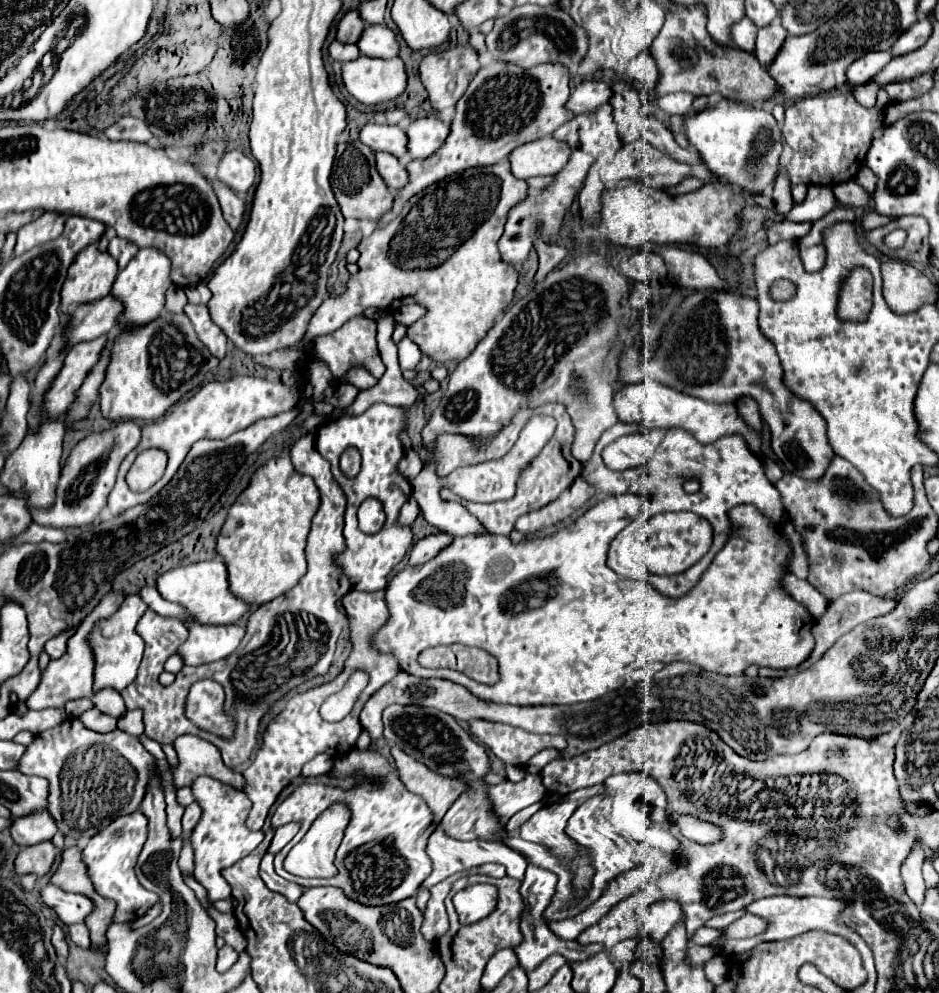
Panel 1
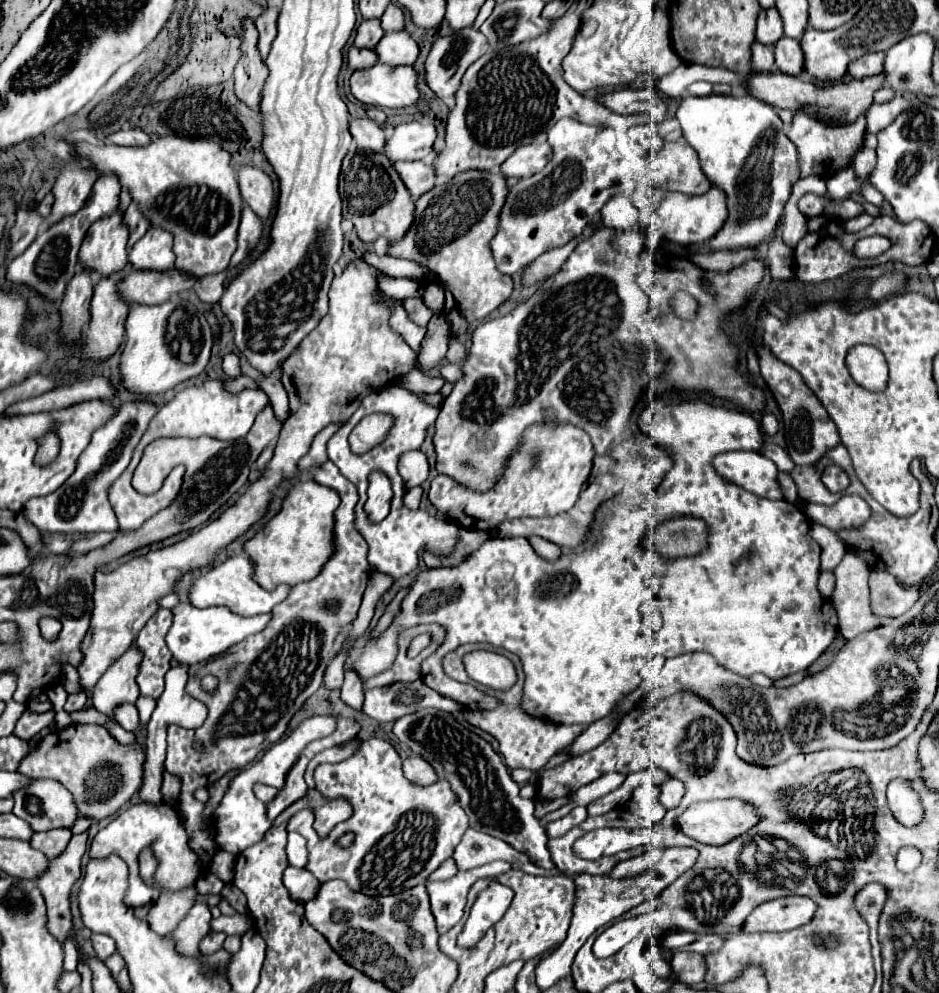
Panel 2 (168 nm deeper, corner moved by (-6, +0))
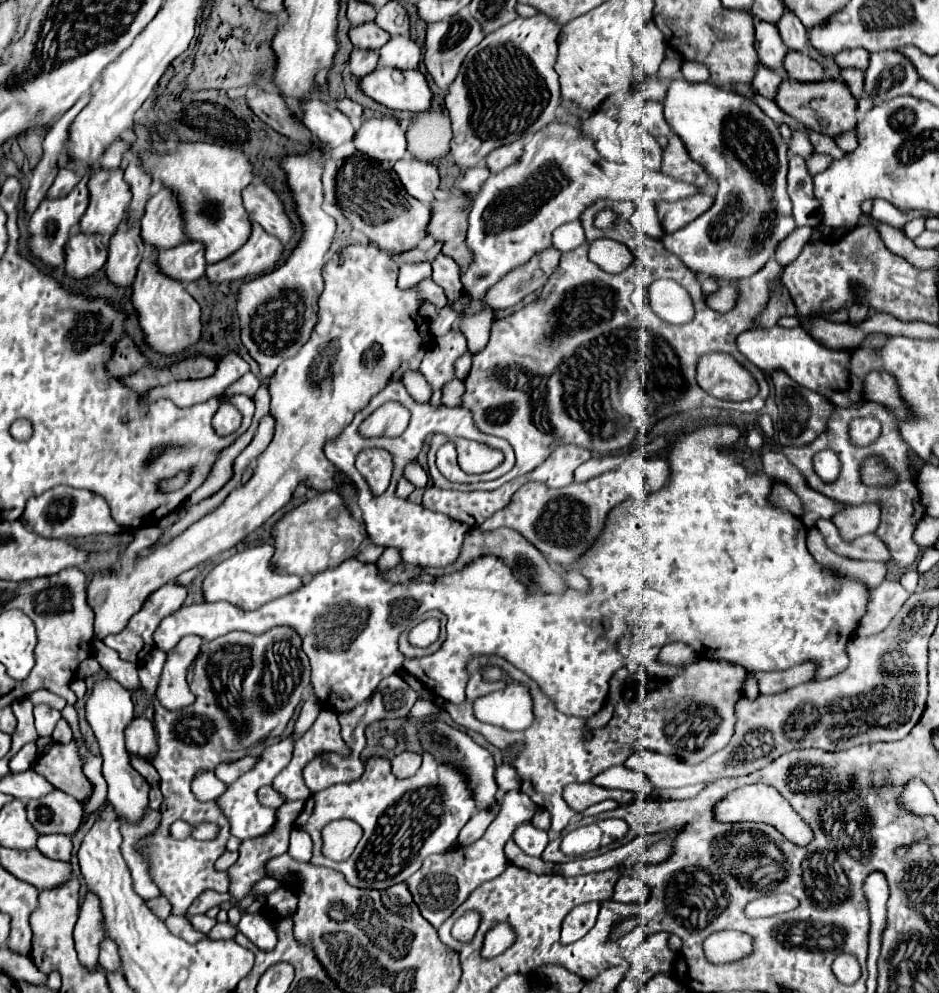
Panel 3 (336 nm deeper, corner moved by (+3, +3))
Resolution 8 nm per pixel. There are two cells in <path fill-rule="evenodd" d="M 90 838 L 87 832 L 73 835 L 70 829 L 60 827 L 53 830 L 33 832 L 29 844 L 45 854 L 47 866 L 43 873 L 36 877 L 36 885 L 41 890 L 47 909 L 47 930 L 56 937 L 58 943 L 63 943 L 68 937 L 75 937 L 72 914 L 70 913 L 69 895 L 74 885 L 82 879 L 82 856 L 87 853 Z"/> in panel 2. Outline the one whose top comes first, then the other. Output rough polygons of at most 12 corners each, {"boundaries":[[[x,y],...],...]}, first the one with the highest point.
{"boundaries":[[[66,827],[33,832],[29,844],[53,859],[73,833]],[[87,832],[73,835],[36,877],[47,930],[75,937],[69,895],[82,879]]]}

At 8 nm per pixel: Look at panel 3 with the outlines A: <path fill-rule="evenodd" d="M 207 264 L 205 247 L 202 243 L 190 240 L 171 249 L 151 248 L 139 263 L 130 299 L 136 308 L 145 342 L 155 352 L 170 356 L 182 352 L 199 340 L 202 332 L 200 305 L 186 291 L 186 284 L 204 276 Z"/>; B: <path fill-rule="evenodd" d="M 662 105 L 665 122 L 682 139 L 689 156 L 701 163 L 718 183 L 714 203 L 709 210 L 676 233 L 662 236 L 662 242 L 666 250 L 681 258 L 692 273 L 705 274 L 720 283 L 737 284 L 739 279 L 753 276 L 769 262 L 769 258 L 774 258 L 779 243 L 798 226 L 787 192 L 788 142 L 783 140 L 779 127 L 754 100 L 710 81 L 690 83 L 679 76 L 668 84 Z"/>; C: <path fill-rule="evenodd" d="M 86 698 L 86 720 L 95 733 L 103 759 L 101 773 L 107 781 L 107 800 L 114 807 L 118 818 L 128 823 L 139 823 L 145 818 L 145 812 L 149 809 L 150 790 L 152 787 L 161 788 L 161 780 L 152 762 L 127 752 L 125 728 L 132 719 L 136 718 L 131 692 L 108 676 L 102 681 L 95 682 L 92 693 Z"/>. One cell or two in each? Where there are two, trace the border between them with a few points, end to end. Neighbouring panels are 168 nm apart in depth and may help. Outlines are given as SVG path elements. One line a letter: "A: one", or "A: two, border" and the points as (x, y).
A: two, border (160, 250), (157, 255), (157, 264), (170, 277), (176, 278), (185, 284)
B: one
C: two, border (130, 755), (129, 762), (131, 765), (152, 786)

